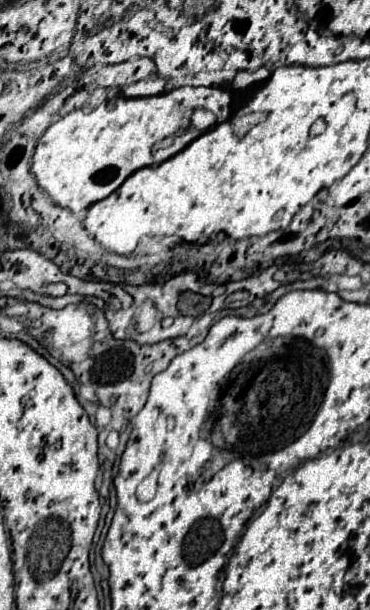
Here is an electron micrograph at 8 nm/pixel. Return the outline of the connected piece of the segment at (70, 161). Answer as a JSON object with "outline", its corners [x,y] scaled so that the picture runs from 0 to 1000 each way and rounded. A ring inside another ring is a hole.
{"outline":[[[711,108],[695,118],[646,118],[619,141],[576,141],[576,144],[516,144],[516,141],[505,141],[505,144],[473,144],[462,151],[446,151],[430,157],[403,157],[403,161],[316,157],[305,164],[268,170],[246,184],[197,180],[192,187],[143,200],[122,213],[122,220],[111,223],[111,230],[100,233],[100,243],[95,243],[95,252],[84,262],[84,282],[95,285],[105,308],[127,315],[127,321],[138,325],[143,334],[154,334],[165,341],[186,341],[192,348],[219,348],[219,344],[241,341],[251,331],[268,331],[268,328],[289,325],[300,315],[311,315],[338,298],[338,292],[349,292],[365,279],[435,269],[451,259],[473,256],[484,246],[495,246],[516,230],[527,230],[532,220],[522,220],[522,216],[484,220],[484,226],[473,226],[462,239],[435,243],[419,252],[408,249],[419,233],[435,233],[441,226],[451,226],[484,213],[511,213],[516,187],[527,177],[570,180],[586,190],[586,200],[597,203],[597,200],[619,197],[619,190],[624,190],[624,174],[630,174],[635,154],[662,151],[662,148],[684,144],[689,138],[716,134],[722,128],[727,128],[727,115]]]}

